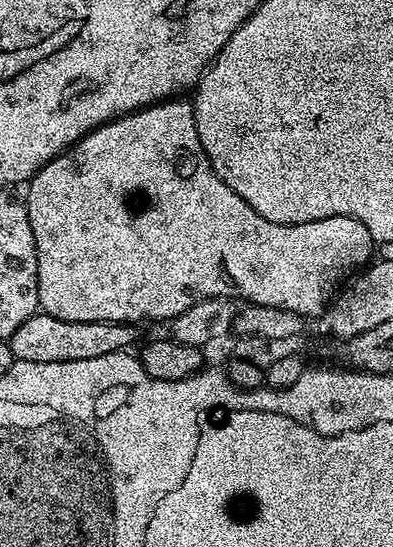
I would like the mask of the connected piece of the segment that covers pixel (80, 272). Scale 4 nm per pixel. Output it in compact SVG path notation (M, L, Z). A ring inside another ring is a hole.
M167 100L158 102L155 106L145 106L143 110L133 110L130 114L124 114L121 118L113 118L112 121L106 122L103 126L98 126L92 132L88 132L74 145L57 154L52 161L44 164L36 171L28 185L25 187L24 201L26 203L26 211L28 212L28 224L32 224L32 236L36 240L36 260L38 261L38 304L41 313L51 314L60 320L68 320L69 322L132 322L135 324L147 324L146 322L162 322L180 316L180 312L184 312L184 308L192 308L192 304L196 304L200 300L208 300L209 298L224 298L227 300L239 300L243 298L243 303L253 304L256 306L271 306L272 308L284 308L288 312L296 312L303 316L309 314L318 314L327 309L328 303L331 301L332 295L357 271L359 268L365 267L371 261L370 253L374 254L376 243L368 229L360 222L360 220L349 218L346 215L332 216L330 219L312 220L308 224L276 224L272 220L264 220L264 216L260 216L260 212L256 212L256 208L252 208L240 196L236 196L236 192L232 192L232 188L228 188L228 184L224 184L224 180L220 180L220 176L216 176L216 172L212 168L212 164L208 160L208 156L204 152L204 148L200 144L200 136L196 132L196 120L194 119L194 103L186 100L186 102L178 102L182 100Z

